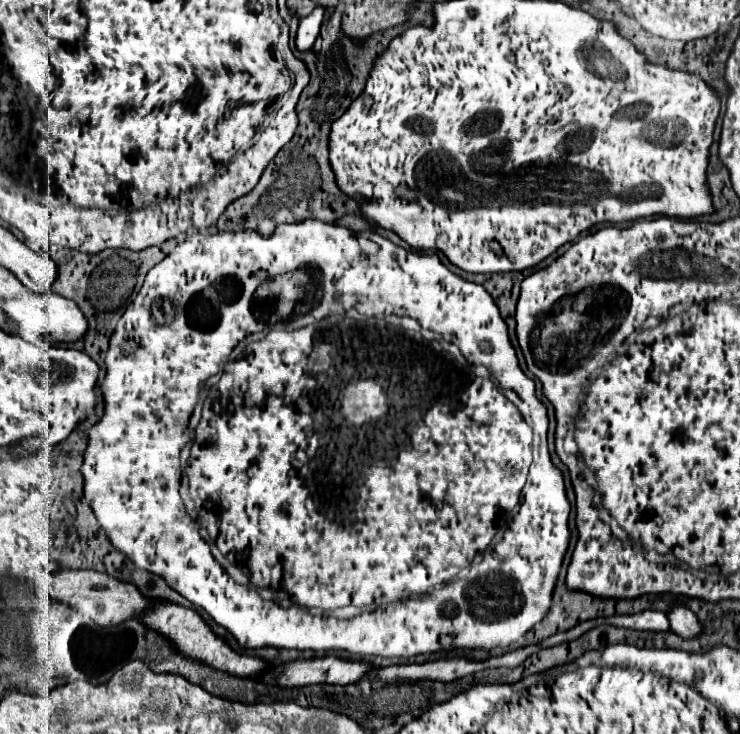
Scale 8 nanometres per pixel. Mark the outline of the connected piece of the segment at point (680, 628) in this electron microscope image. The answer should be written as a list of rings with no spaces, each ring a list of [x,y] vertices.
[[[672,606],[668,612],[668,622],[670,622],[670,630],[676,632],[678,636],[682,638],[692,638],[692,636],[698,636],[702,626],[698,622],[698,618],[684,606]]]

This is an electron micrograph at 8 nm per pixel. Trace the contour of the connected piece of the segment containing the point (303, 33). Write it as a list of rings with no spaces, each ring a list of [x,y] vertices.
[[[316,6],[306,18],[300,20],[298,34],[296,34],[296,46],[298,50],[310,50],[314,46],[314,40],[318,36],[318,28],[324,16],[324,6]]]

